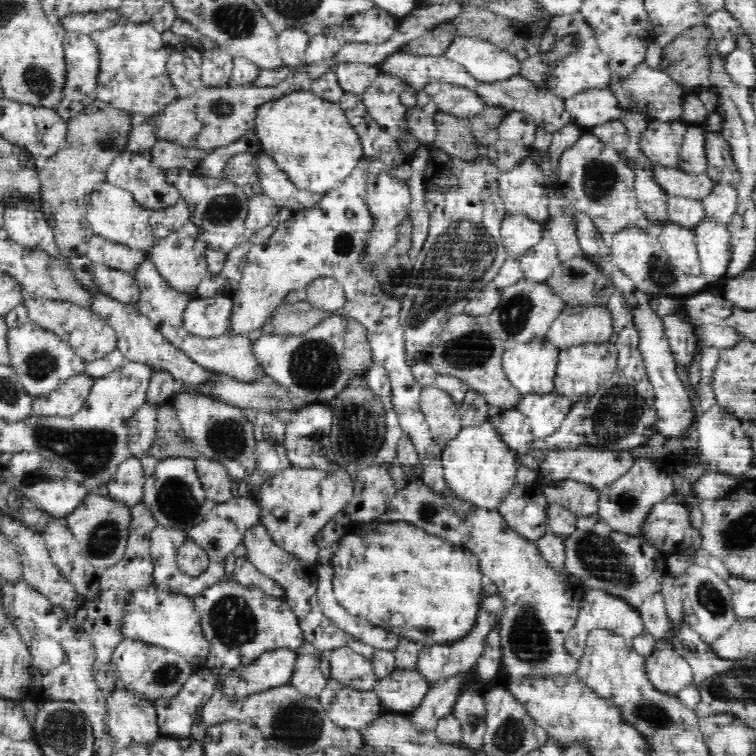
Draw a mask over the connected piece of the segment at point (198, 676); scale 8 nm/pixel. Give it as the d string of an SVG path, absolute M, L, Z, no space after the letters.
M208 668L195 672L172 700L156 702L158 724L163 736L191 738L190 728L194 724L195 713L210 698L214 690L216 676Z

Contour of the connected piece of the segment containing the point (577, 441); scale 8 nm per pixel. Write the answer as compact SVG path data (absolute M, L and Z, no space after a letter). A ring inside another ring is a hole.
M618 291L610 295L606 309L610 311L612 330L618 334L615 342L616 351L618 351L617 368L614 372L612 380L604 383L594 396L591 396L587 402L573 403L568 414L564 417L562 424L548 436L533 437L532 442L528 442L528 450L530 452L538 451L563 451L578 449L594 449L604 451L629 451L635 446L642 445L646 442L648 436L655 434L654 420L657 416L653 408L653 386L647 376L647 370L643 363L642 353L638 349L639 338L638 331L632 322L630 307L626 305L624 297Z

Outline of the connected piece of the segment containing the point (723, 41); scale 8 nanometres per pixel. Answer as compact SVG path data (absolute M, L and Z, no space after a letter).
M725 4L710 12L704 24L711 30L721 54L725 56L735 50L734 42L741 22L725 7Z

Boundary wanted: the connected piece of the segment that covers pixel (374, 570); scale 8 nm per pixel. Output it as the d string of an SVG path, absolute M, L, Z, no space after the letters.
M368 523L339 542L332 564L336 569L334 593L340 606L354 616L364 617L376 628L386 628L393 635L406 636L409 642L424 647L452 646L472 636L486 600L482 563L473 552L424 534L424 530L408 523L382 523L378 527Z

